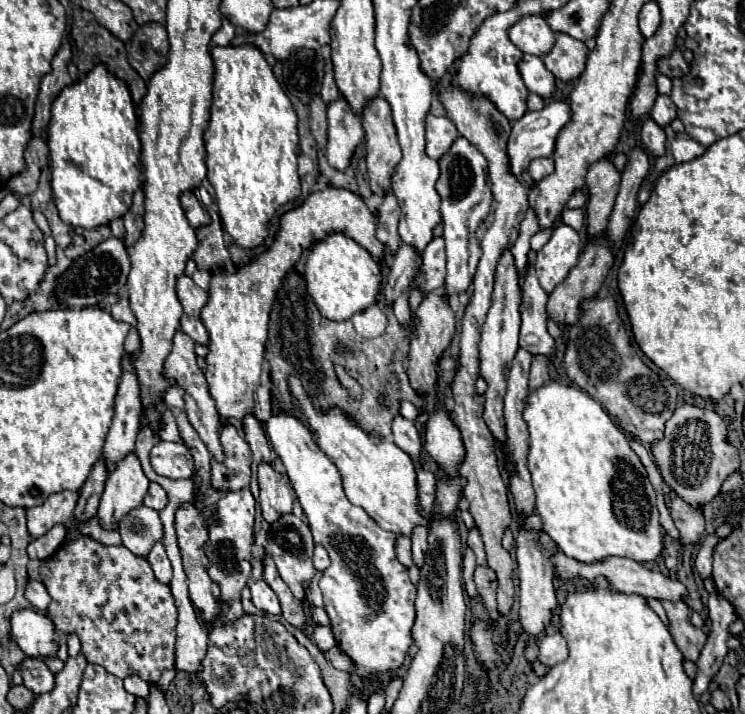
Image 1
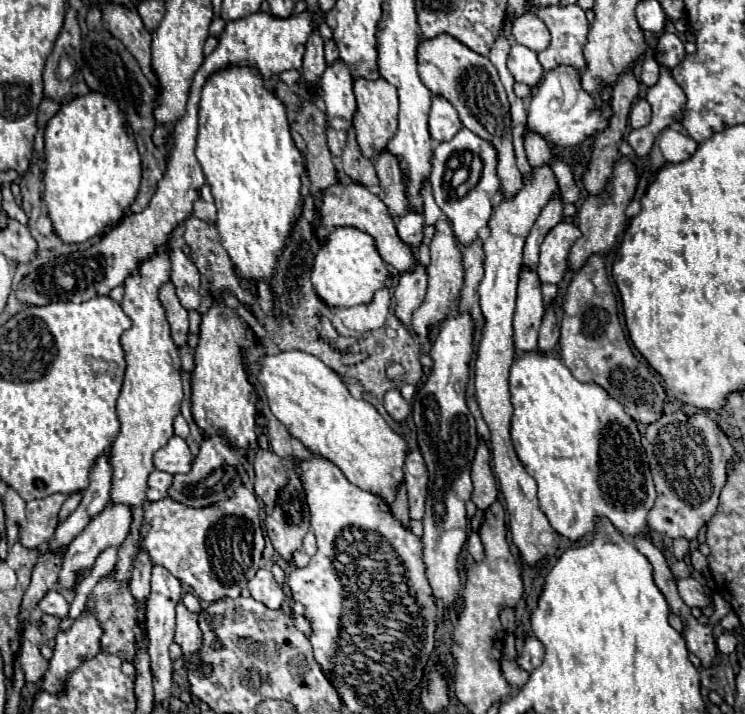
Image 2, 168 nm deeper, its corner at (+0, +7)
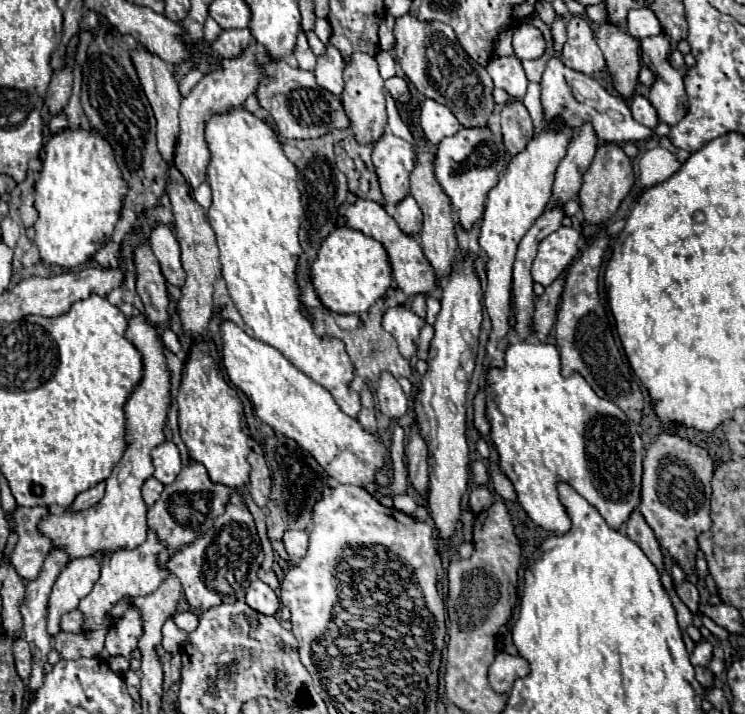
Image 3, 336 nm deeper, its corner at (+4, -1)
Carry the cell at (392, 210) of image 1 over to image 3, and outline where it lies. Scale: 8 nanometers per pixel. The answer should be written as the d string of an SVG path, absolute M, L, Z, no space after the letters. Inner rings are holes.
M384 132L372 152L372 162L380 178L380 188L388 204L398 204L410 192L410 172L414 168L414 148L410 142Z

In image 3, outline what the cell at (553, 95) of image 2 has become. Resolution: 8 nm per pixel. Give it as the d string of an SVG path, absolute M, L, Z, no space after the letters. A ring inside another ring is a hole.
M556 18L550 24L550 30L552 30L552 56L548 58L546 70L544 70L542 80L540 80L544 118L552 120L552 118L560 116L574 130L578 130L582 126L582 122L590 122L594 126L600 142L618 142L618 144L622 144L622 142L648 140L652 136L652 130L646 128L646 126L640 126L632 118L632 112L628 110L628 104L622 98L612 96L610 92L606 92L594 78L564 66L564 62L560 60L560 54L562 54L564 42L566 42L566 24L560 18Z

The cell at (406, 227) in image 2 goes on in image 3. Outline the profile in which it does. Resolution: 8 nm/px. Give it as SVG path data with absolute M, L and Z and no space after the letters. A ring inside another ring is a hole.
M408 194L406 198L402 198L394 208L392 208L392 218L398 222L398 226L406 232L416 236L422 228L422 212L420 206L416 204L416 200Z

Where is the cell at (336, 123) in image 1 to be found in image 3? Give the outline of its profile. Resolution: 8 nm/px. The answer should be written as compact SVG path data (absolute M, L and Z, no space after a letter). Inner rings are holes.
M326 44L326 52L322 56L318 56L318 62L316 62L316 70L314 70L316 82L322 88L330 90L332 94L340 96L342 88L344 88L342 70L344 70L342 54L332 44Z

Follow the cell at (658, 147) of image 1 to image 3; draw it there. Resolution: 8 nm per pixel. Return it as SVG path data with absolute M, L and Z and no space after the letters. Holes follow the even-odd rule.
M632 96L630 98L630 110L632 110L632 116L636 122L640 122L642 126L648 126L650 130L656 128L658 124L658 114L656 114L656 108L650 104L650 100L646 96Z

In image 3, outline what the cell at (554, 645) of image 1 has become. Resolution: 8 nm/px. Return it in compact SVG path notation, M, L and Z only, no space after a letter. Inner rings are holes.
M500 652L500 654L496 654L496 660L488 670L488 680L490 680L490 686L498 694L506 694L506 692L510 692L514 680L526 676L528 672L530 672L530 666L524 658Z

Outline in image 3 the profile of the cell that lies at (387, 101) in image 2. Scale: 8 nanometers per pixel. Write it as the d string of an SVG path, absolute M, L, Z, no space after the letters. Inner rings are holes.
M352 54L344 68L344 90L342 90L342 104L346 114L350 116L352 130L356 132L356 140L360 144L376 142L384 134L386 126L386 98L384 98L384 80L378 72L378 64L370 54Z

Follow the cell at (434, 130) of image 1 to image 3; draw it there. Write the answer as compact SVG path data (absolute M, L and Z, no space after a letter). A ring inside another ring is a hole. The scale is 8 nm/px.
M426 98L420 108L420 126L424 130L424 136L432 144L440 144L442 138L452 136L460 130L460 122L456 116L440 102Z

